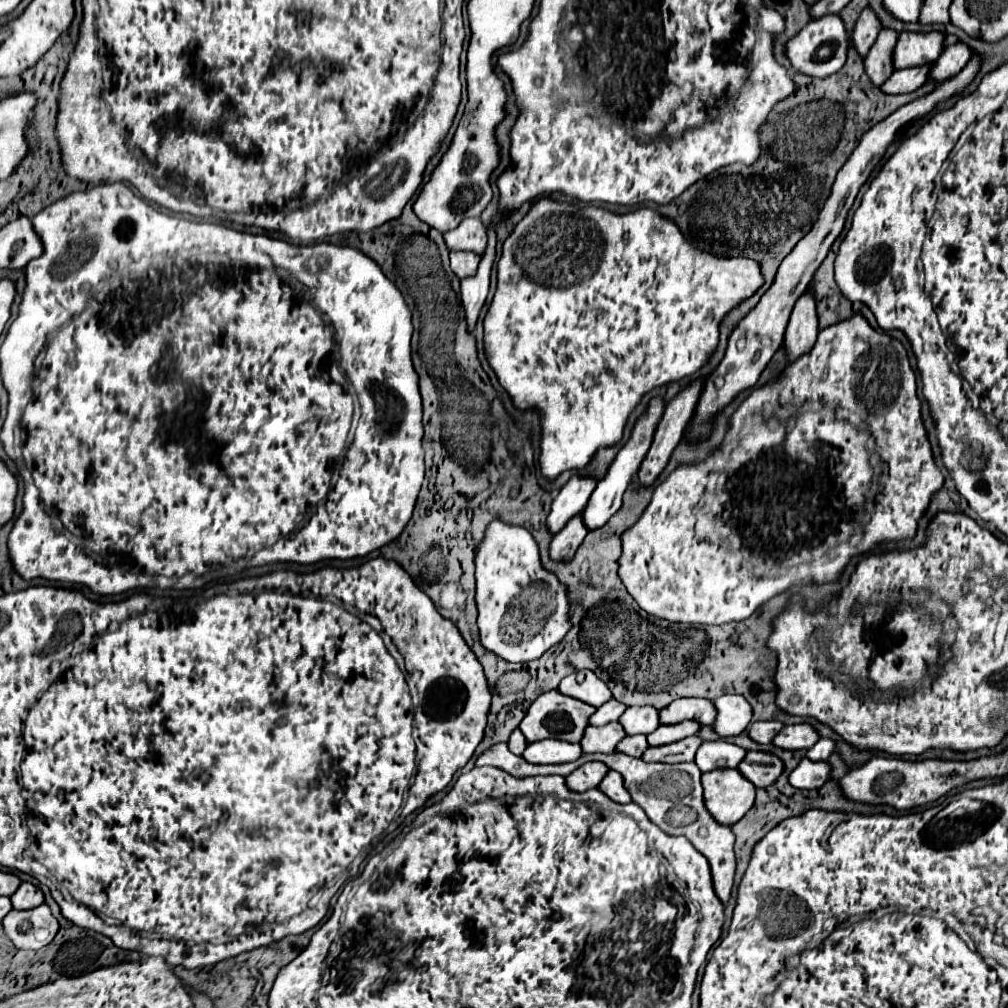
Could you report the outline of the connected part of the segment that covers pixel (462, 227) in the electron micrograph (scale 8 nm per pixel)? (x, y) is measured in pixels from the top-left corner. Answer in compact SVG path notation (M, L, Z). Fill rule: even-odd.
M480 217L464 219L456 229L444 233L444 241L448 249L466 249L482 255L486 247L486 227Z

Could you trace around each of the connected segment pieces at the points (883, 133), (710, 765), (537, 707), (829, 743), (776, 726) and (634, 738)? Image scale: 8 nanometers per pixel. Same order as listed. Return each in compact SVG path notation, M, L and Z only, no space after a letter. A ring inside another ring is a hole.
M974 53L972 59L968 61L968 65L958 73L954 75L952 79L946 79L942 81L932 93L928 95L922 95L920 99L914 99L912 103L900 107L898 111L894 111L890 117L886 117L884 121L876 123L864 137L862 141L858 143L858 147L854 149L854 153L850 155L850 159L844 163L844 167L838 171L838 177L836 177L836 183L832 187L832 193L830 197L826 199L820 215L818 215L818 221L812 225L812 229L804 235L804 239L798 241L798 245L792 249L792 253L780 263L778 267L778 273L774 277L774 283L772 287L762 295L760 303L738 323L738 327L732 331L730 339L728 339L728 349L726 349L726 355L724 359L720 361L720 365L714 369L714 373L706 379L706 385L704 385L704 391L700 395L700 401L698 401L698 407L696 407L696 419L694 419L694 427L688 431L688 437L690 439L704 439L708 433L710 433L710 427L708 427L708 419L718 413L724 405L728 405L740 391L748 389L748 387L754 387L754 383L758 381L762 369L766 367L766 363L770 361L770 357L776 353L776 349L782 345L784 341L784 331L786 331L786 325L788 325L788 319L790 319L790 313L792 313L792 307L794 303L798 301L798 297L808 289L810 281L812 281L812 275L816 273L816 269L820 267L820 263L826 259L826 253L830 251L834 239L842 233L844 229L844 221L846 221L846 215L860 191L860 187L868 181L870 173L874 171L874 167L882 161L886 149L894 143L894 137L896 133L906 127L910 121L914 119L922 119L926 117L938 103L950 99L952 95L964 91L972 81L974 77L978 75L980 67L982 67L982 61L984 57L980 53ZM760 337L768 337L770 339L770 345L762 345L762 339Z
M724 739L720 741L704 741L696 753L696 765L700 771L712 771L718 767L738 767L744 759L746 749L738 747L736 743L728 743Z
M558 689L546 691L542 693L528 709L526 717L520 723L520 729L526 737L528 743L532 741L540 741L540 739L562 739L562 741L570 741L570 743L578 743L584 737L584 729L588 727L588 719L596 713L596 709L588 703L582 703L580 699L572 699L568 695L560 695Z
M822 737L812 749L808 749L806 757L812 759L812 761L820 761L820 759L828 759L834 751L836 751L836 741L828 739L828 737Z
M760 721L760 723L752 723L750 725L750 737L756 743L770 743L778 731L784 727L784 723L780 721Z
M630 735L624 741L620 741L620 745L616 747L616 751L622 751L632 757L642 757L646 749L648 749L648 741L644 735Z

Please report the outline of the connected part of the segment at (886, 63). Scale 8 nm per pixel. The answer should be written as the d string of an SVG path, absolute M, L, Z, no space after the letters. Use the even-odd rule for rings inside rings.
M882 29L876 43L872 45L870 53L864 59L864 67L868 77L872 79L874 85L882 85L894 71L894 63L892 63L892 51L896 47L896 39L898 39L898 31L894 29Z

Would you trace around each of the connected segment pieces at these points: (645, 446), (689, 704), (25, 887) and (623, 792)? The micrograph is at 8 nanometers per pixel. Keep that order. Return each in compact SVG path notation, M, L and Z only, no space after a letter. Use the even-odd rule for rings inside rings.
M656 395L650 399L646 411L636 419L632 431L630 431L630 439L620 447L620 451L616 453L614 461L610 463L608 467L608 473L602 481L598 481L598 487L594 489L594 493L590 495L590 501L584 509L584 525L592 531L592 529L598 529L602 527L622 505L622 495L626 491L626 487L630 485L632 477L640 471L640 463L644 461L644 455L648 453L650 445L652 445L652 435L656 433L656 427L660 423L660 415L664 415L664 407L666 407L666 401L662 395Z
M684 697L684 699L676 699L672 705L660 711L660 723L674 725L686 719L694 719L702 727L712 725L712 719L716 719L716 705L702 697Z
M22 883L10 899L12 899L12 907L22 911L22 909L32 909L44 903L44 893L32 883Z
M608 771L608 775L602 779L602 783L598 787L616 803L630 803L632 801L628 795L628 789L624 787L624 779L618 771Z

